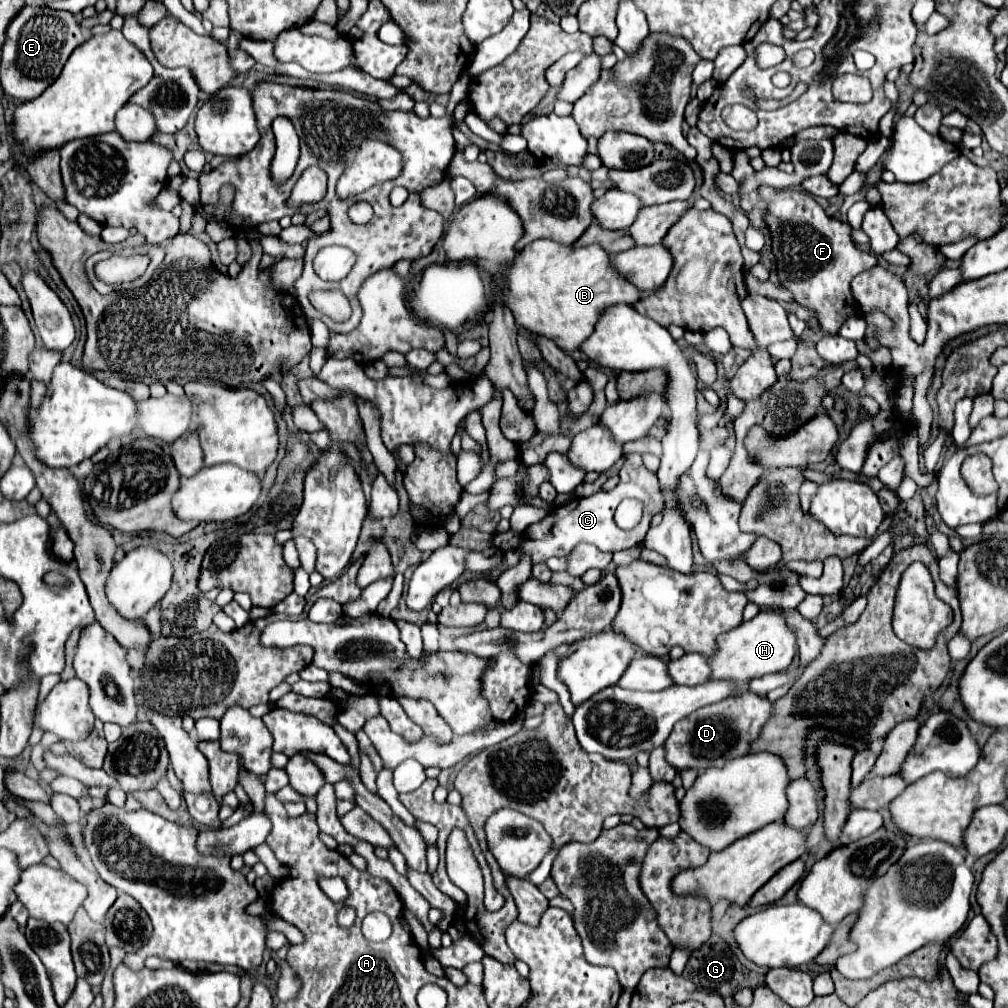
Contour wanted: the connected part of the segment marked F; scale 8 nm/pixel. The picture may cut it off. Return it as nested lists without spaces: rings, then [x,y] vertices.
[[[760,186],[758,194],[768,202],[764,222],[770,230],[780,284],[792,292],[800,306],[816,312],[822,332],[836,334],[848,316],[860,314],[860,306],[856,306],[850,292],[850,282],[860,270],[872,268],[878,262],[876,256],[860,252],[852,242],[852,228],[826,216],[824,208],[808,192]]]

